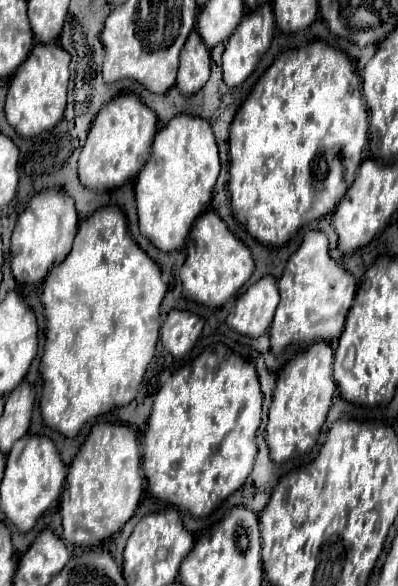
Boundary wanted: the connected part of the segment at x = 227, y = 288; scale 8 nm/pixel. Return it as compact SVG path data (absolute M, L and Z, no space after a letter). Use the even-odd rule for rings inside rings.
M213 210L201 214L187 238L187 260L179 274L183 282L183 296L207 308L221 308L241 290L253 270L255 264L249 248L229 232L225 222Z

